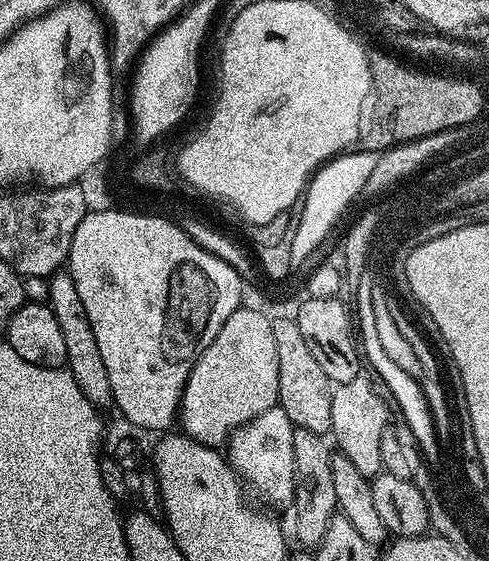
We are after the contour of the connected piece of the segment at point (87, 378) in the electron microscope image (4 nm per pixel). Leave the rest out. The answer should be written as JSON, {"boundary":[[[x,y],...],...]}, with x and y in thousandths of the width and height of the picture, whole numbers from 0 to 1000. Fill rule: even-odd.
{"boundary":[[[123,485],[104,490],[96,504],[94,544],[102,545],[108,563],[117,563],[117,579],[133,604],[137,629],[135,658],[143,660],[149,677],[166,692],[166,699],[198,727],[229,722],[223,692],[223,663],[215,663],[215,642],[207,642],[207,626],[198,620],[198,599],[190,599],[190,578],[182,578],[182,563],[174,556],[174,540],[157,522],[157,506],[143,487]]]}

